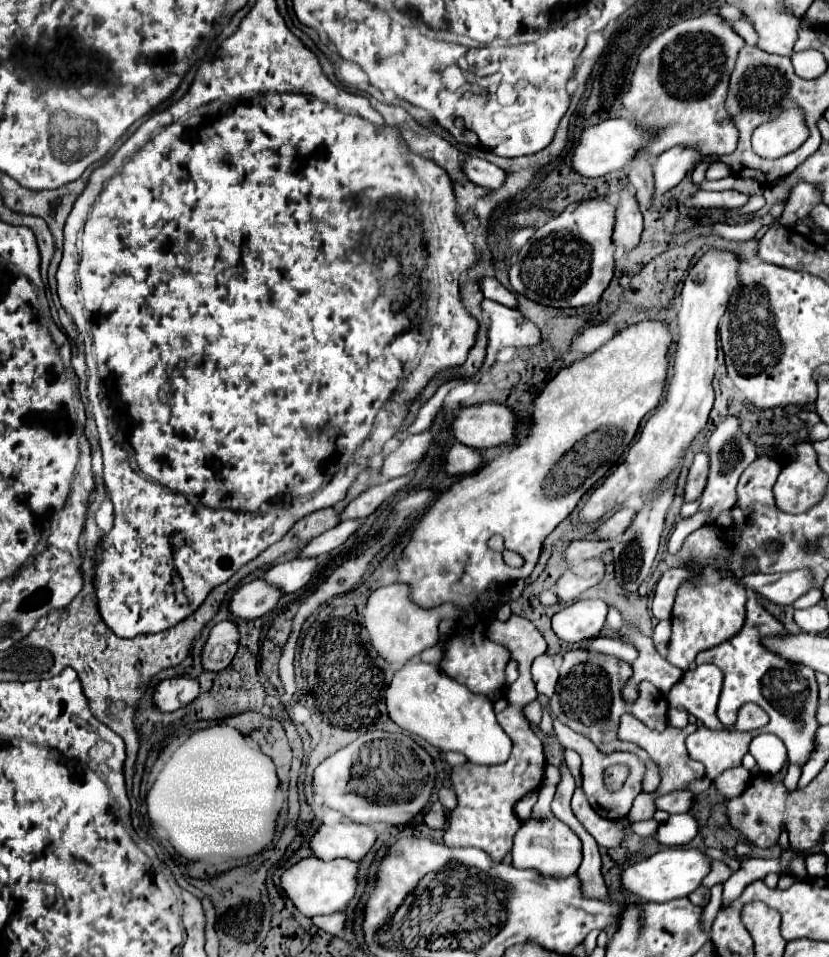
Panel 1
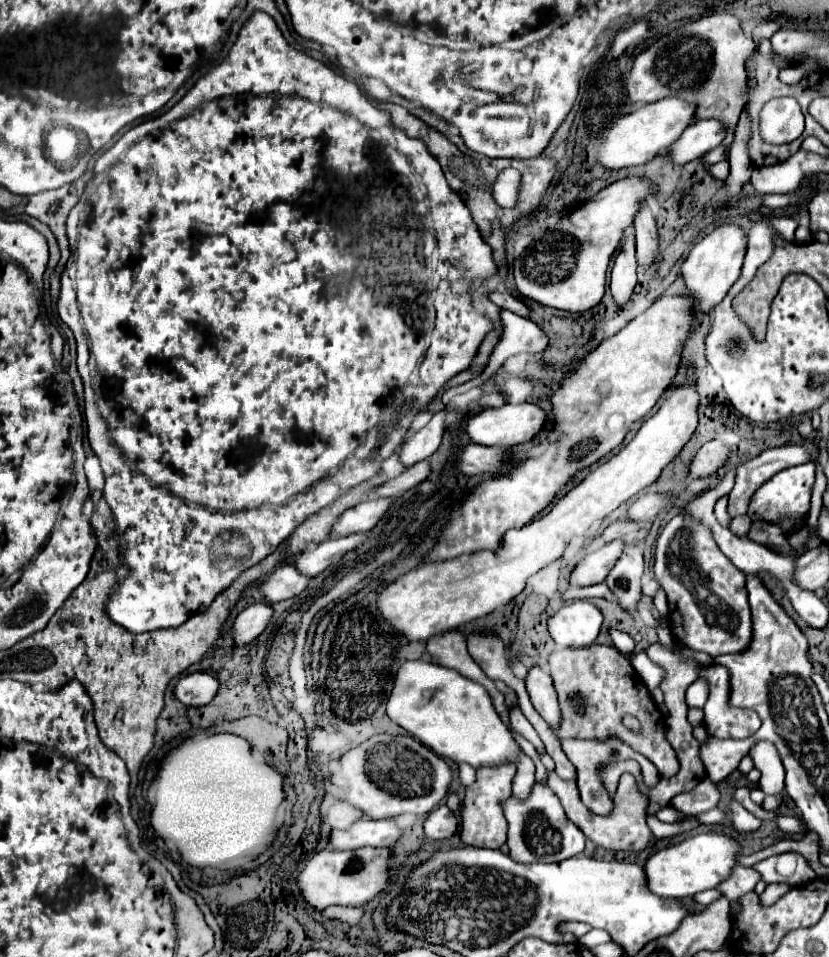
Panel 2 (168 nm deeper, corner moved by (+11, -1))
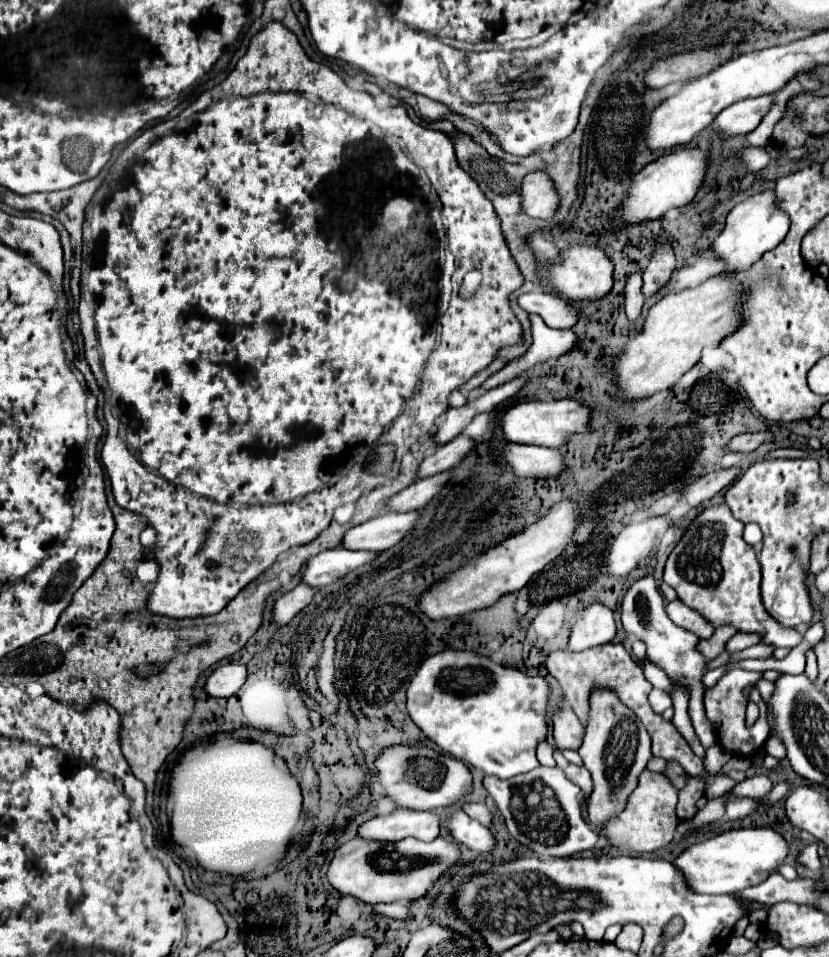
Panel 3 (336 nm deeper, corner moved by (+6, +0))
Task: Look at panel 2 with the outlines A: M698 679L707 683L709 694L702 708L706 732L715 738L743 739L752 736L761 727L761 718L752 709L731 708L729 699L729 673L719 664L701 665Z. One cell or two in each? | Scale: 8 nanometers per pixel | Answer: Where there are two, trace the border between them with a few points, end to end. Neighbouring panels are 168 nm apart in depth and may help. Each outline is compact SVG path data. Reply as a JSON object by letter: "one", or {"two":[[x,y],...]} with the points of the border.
{"A":"one"}

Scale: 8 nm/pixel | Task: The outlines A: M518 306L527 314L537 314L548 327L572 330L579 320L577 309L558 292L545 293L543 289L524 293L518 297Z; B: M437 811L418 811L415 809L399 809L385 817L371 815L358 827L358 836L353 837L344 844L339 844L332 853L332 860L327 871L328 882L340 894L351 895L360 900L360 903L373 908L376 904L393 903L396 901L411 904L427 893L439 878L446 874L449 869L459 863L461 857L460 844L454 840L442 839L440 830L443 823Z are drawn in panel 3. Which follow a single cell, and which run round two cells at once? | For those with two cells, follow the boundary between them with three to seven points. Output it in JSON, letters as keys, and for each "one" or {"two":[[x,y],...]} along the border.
{"A":"one","B":{"two":[[358,836],[383,841],[411,836],[424,842],[439,837]]}}

